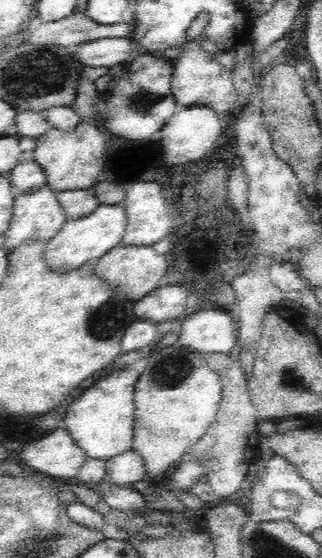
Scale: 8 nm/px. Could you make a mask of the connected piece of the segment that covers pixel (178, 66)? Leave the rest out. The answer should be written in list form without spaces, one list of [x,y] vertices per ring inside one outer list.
[[[187,40],[182,54],[173,60],[171,91],[179,106],[203,106],[215,110],[219,117],[239,110],[232,72],[225,68],[211,53],[199,48],[197,40]]]

